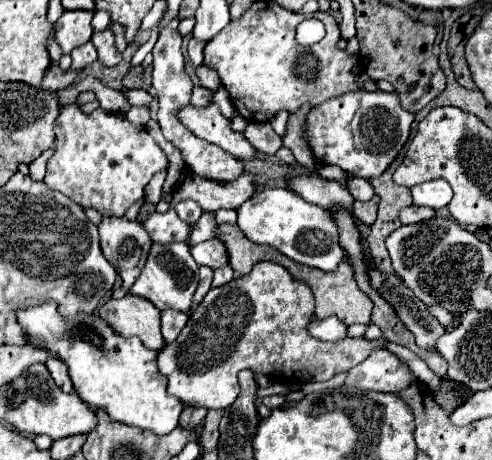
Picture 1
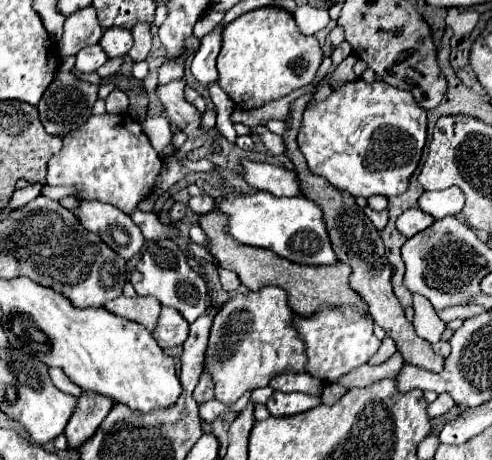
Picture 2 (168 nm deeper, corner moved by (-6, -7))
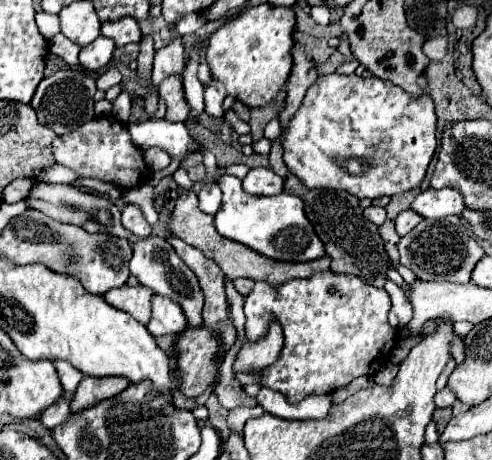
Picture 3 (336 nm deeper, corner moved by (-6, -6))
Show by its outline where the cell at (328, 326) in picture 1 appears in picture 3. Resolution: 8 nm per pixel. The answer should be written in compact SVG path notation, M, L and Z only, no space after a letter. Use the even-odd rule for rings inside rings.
M314 274L306 280L286 282L278 290L256 282L244 304L248 338L258 340L274 316L282 324L286 340L280 360L260 372L262 386L298 402L306 394L334 392L358 376L374 376L396 344L396 330L388 326L388 310L386 290L346 274Z

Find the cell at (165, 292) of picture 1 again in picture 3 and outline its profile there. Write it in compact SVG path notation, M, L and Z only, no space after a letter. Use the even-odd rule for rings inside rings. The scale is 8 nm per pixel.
M148 236L144 240L138 240L134 244L134 256L130 260L130 274L140 280L142 286L148 286L154 294L166 296L174 302L178 302L188 318L190 328L200 328L202 326L202 306L204 306L204 294L200 290L196 274L180 260L176 250L172 250L170 242L160 236Z

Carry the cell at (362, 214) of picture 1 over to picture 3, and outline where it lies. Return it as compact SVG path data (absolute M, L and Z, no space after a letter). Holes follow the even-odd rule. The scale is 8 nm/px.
M368 206L368 208L364 210L364 216L366 216L370 222L374 222L376 226L380 226L380 224L386 220L386 210L380 208L380 206Z

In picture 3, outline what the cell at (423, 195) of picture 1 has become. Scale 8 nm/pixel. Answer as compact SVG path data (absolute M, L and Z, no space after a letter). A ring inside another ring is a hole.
M428 188L416 196L412 210L422 214L422 218L444 218L444 216L462 216L464 196L454 188L434 190Z

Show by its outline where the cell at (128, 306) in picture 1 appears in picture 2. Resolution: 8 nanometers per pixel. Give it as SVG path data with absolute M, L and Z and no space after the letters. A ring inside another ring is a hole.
M120 295L112 301L108 301L104 307L118 317L142 323L148 331L154 331L156 319L158 319L160 309L162 309L162 305L156 297L140 297L140 295L136 295L136 297Z

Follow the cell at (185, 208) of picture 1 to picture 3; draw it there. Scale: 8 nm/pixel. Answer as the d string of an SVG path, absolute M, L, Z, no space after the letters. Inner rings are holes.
M206 182L202 186L202 190L198 192L198 202L200 202L200 210L206 214L216 214L220 210L220 198L222 192L218 188L216 182Z

